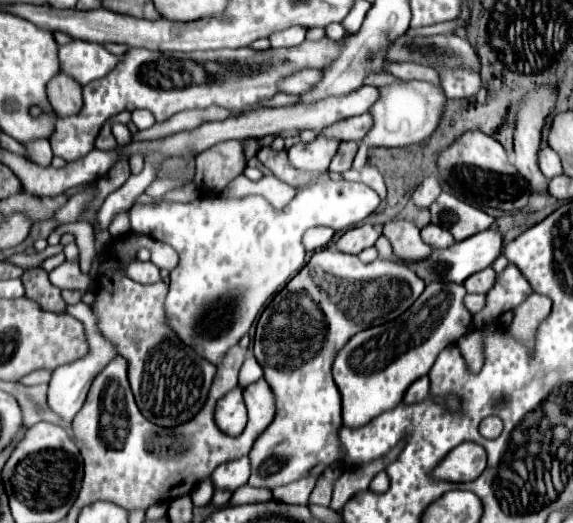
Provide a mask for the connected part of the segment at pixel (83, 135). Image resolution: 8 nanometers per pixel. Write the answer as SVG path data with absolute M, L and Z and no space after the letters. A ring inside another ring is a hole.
M346 33L338 41L328 37L322 37L320 41L304 39L304 43L296 47L270 47L266 51L254 51L250 47L194 53L160 53L148 49L128 49L122 55L122 61L106 77L84 85L84 105L78 115L66 118L56 115L55 129L49 138L52 152L54 156L66 159L68 163L84 157L94 149L94 139L102 125L122 111L148 109L154 115L154 119L162 123L172 115L188 109L208 109L216 105L228 111L244 111L256 107L264 99L272 99L278 93L278 83L286 79L286 75L294 75L294 71L302 71L306 67L322 69L334 63L334 59L338 59L338 47L342 47L342 43L346 43L348 37L350 33ZM208 63L228 65L228 73L216 79L216 75L208 73Z

